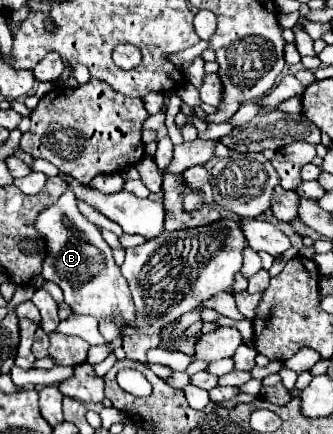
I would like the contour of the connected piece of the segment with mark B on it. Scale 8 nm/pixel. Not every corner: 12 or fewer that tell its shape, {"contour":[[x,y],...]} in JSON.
{"contour":[[66,190],[38,226],[42,276],[72,314],[112,320],[136,306],[96,226]]}

